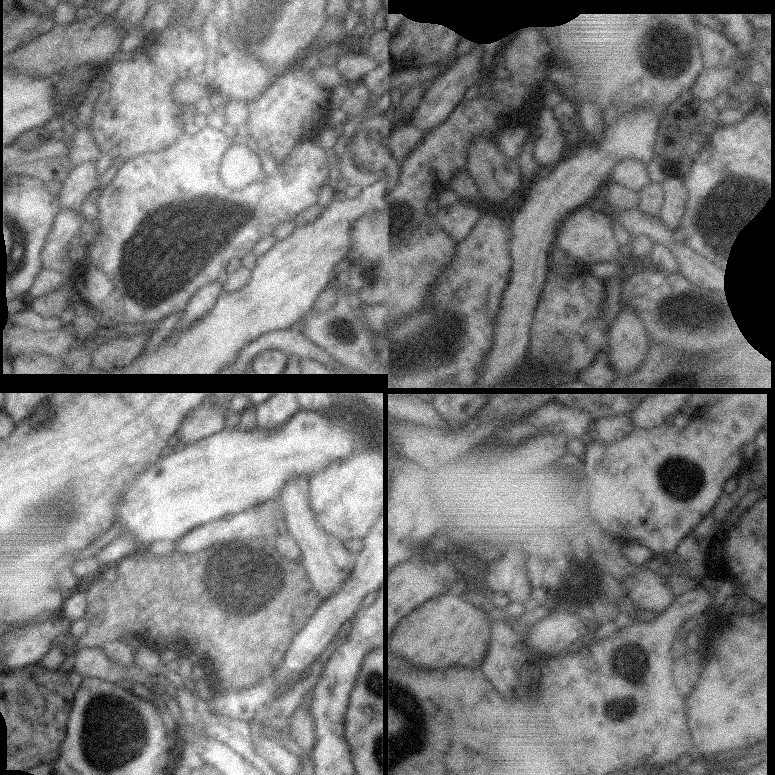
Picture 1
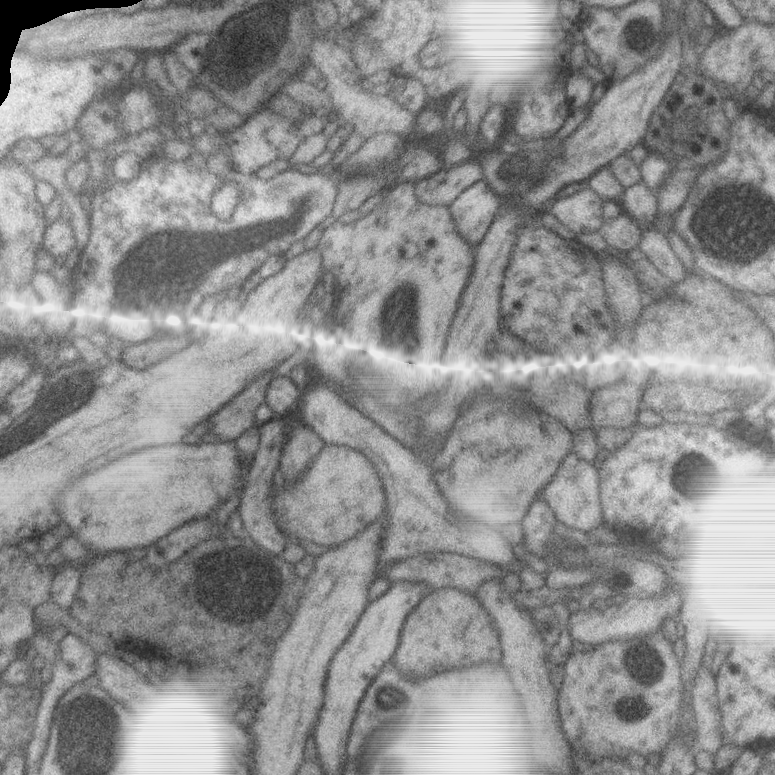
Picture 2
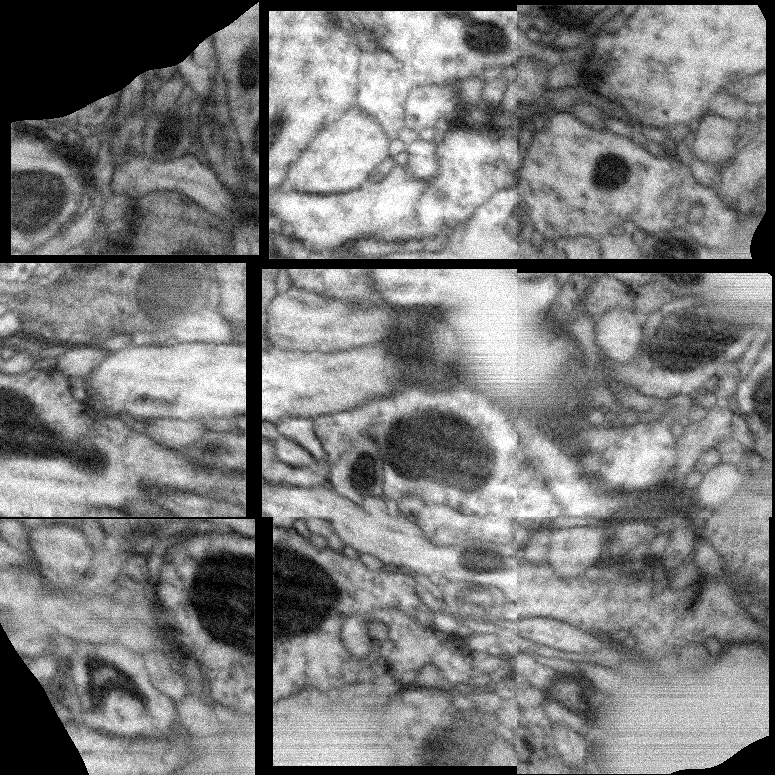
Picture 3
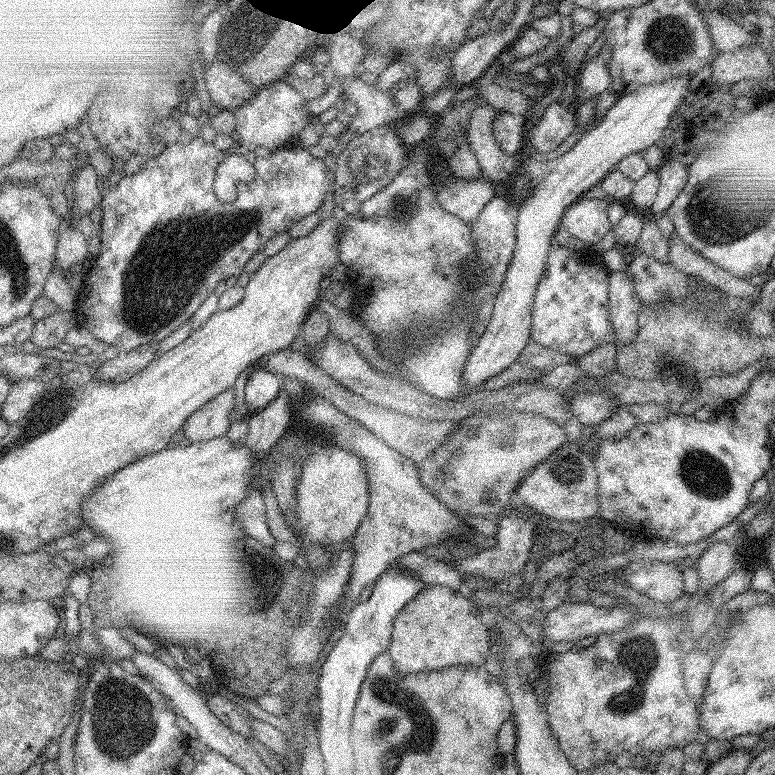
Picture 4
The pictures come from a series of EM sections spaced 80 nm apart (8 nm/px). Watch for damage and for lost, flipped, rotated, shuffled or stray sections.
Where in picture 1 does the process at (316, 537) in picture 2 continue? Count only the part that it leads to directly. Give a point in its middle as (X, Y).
(349, 497)

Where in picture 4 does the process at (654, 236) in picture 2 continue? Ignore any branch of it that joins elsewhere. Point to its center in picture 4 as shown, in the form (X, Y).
(651, 241)

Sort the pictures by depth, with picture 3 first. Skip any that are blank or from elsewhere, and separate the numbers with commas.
3, 1, 4, 2

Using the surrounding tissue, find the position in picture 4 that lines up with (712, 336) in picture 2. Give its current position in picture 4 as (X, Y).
(698, 320)

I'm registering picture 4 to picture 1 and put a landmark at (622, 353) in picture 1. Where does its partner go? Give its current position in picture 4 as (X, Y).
(617, 334)

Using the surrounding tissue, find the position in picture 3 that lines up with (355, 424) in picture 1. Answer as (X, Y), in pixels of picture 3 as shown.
(346, 387)

